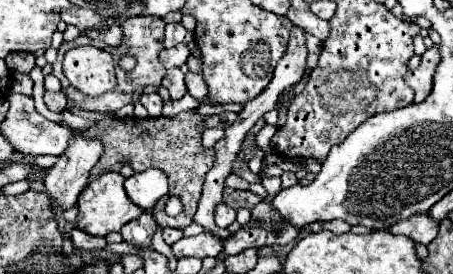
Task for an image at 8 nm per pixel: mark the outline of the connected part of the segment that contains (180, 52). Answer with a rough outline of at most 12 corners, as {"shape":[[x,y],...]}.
{"shape":[[188,45],[162,49],[160,63],[180,67],[190,57]]}

